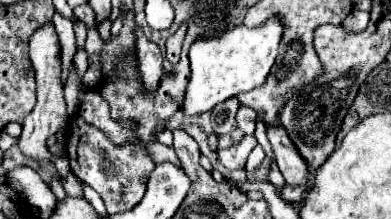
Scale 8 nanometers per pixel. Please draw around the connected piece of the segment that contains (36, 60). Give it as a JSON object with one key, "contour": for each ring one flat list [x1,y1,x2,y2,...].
{"contour":[[46,23,42,25,38,31,34,31,34,35,30,37,30,61,36,73,36,95,38,95,38,103,32,109,32,113,24,119,22,123,22,135,18,139,18,145,22,149,22,153,30,159,36,161,52,162,61,177,66,177,70,171,70,163,67,157,54,158,48,151,46,139,54,133,58,133,60,129,66,127,68,123,68,107,66,107,66,99,64,99,64,83,62,83,62,49,60,49,60,39,58,33,54,29,54,23]]}

